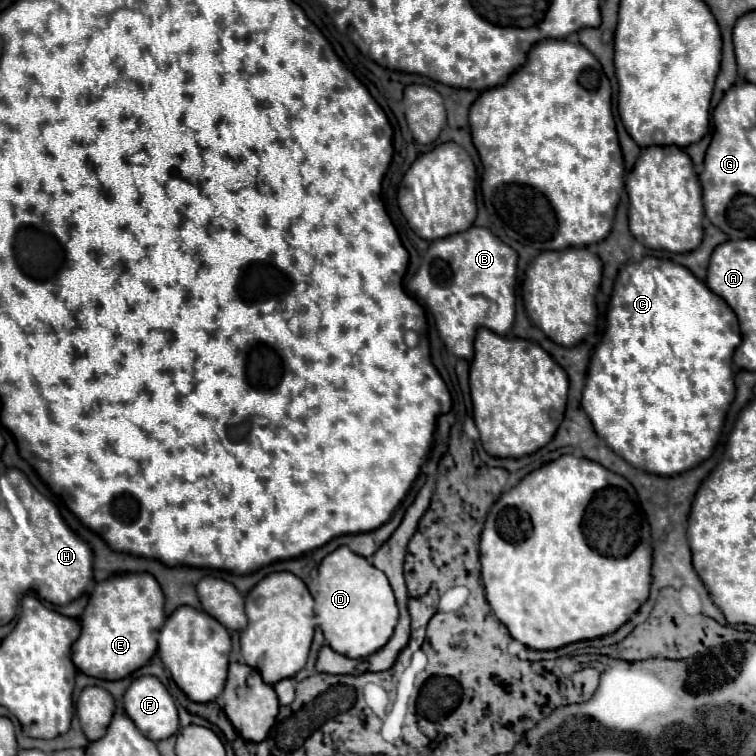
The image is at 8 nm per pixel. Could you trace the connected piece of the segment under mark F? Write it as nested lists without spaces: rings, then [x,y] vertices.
[[[137,677],[125,691],[125,711],[133,723],[153,741],[167,739],[179,731],[179,717],[173,697],[153,677]]]

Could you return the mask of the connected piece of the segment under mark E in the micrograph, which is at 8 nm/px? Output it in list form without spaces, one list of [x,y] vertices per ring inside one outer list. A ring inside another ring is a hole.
[[[123,573],[97,583],[81,615],[81,635],[71,647],[79,671],[97,679],[123,679],[141,669],[157,651],[157,635],[165,623],[163,591],[149,573]]]

